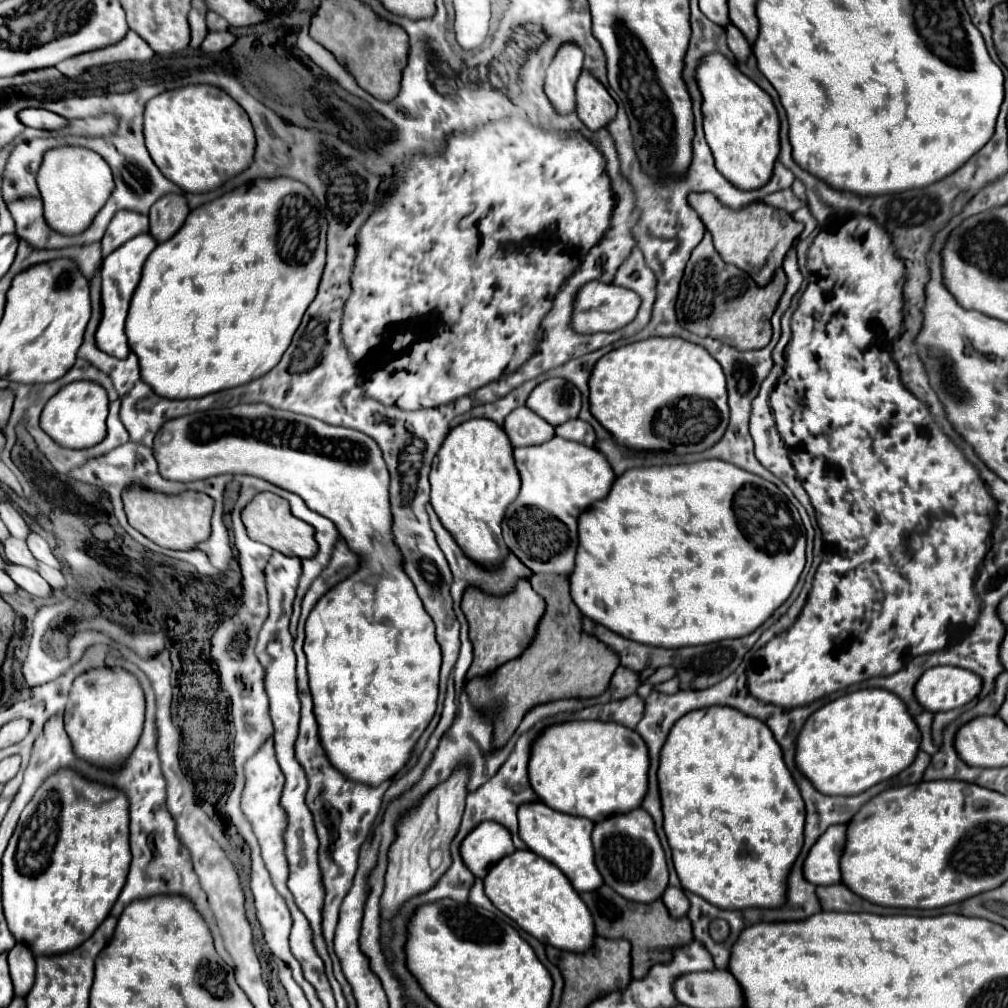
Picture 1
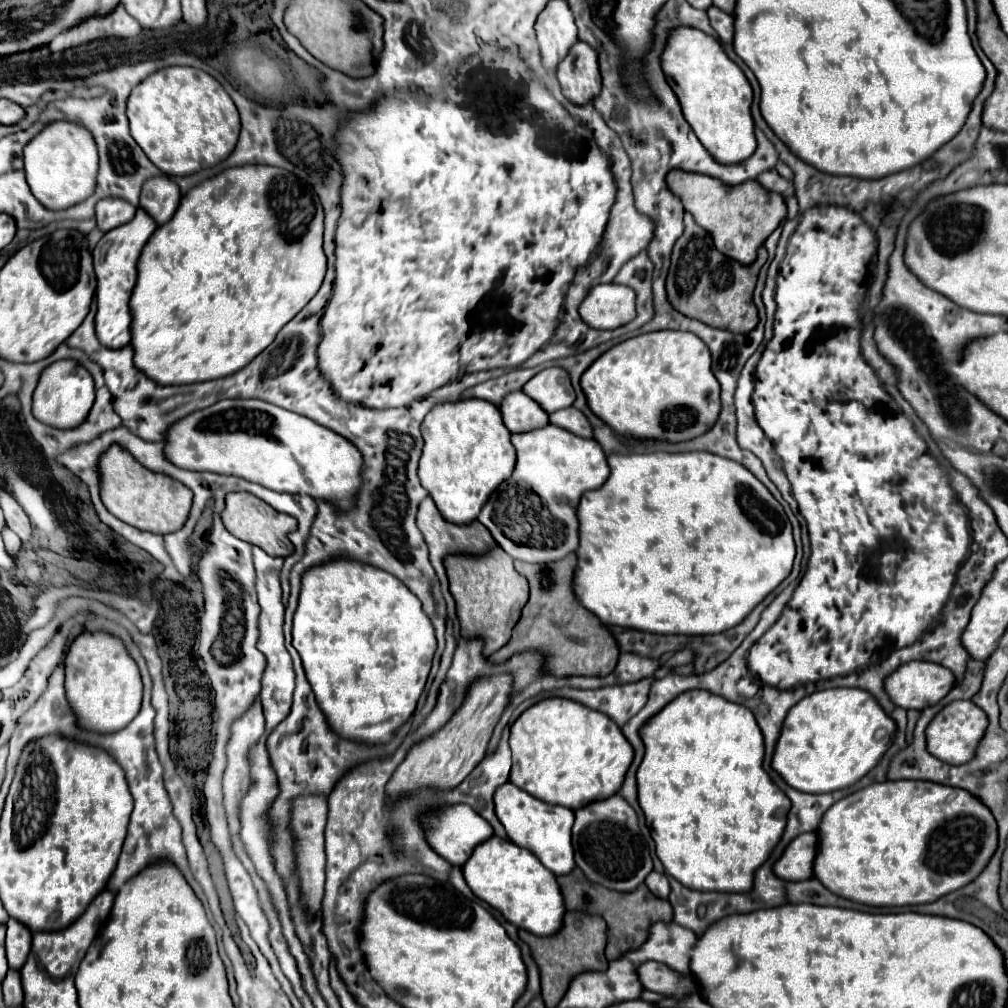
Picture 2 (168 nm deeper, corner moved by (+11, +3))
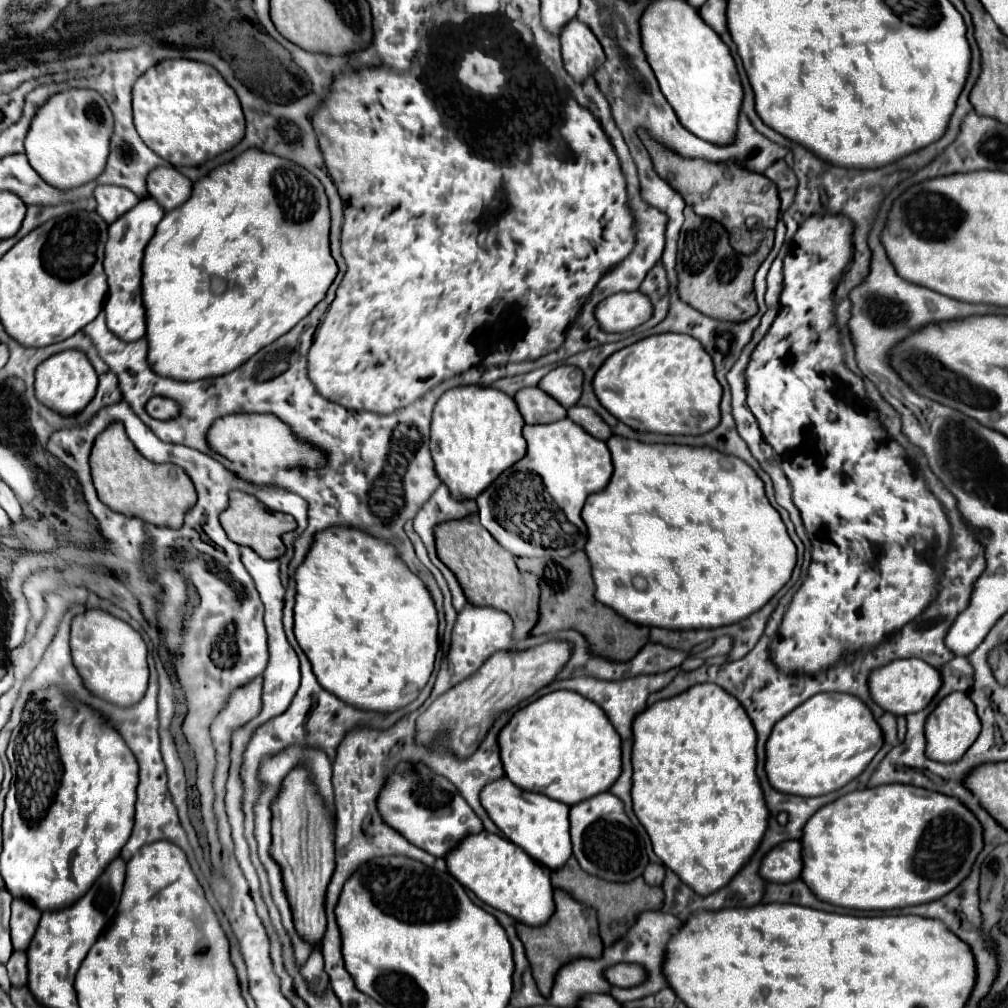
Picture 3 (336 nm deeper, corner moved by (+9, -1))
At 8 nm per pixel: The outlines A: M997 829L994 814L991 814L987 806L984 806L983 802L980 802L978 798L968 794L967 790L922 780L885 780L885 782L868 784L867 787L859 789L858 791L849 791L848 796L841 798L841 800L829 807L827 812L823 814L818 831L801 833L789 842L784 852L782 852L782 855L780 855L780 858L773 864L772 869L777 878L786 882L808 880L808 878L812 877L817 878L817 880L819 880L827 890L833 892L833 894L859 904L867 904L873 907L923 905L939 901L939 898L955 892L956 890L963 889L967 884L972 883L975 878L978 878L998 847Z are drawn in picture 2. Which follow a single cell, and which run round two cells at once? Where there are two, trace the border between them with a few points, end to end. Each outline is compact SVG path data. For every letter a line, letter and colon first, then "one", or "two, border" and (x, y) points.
A: two, border (815, 832), (817, 846), (813, 858), (814, 876)

